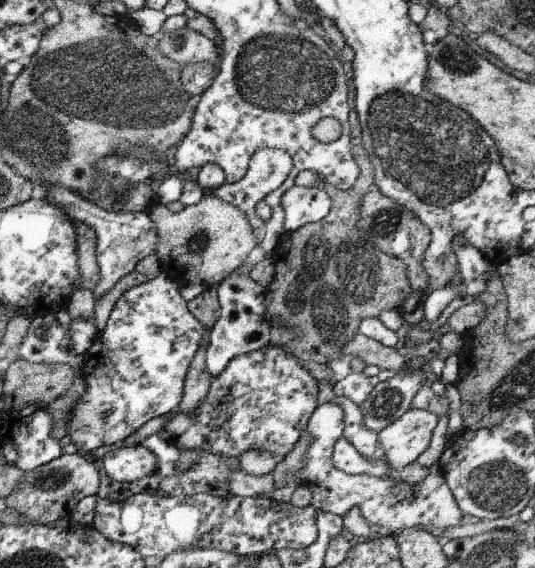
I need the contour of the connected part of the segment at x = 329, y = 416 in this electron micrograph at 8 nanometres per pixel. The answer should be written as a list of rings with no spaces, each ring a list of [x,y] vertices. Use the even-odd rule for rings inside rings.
[[[334,402],[318,405],[310,417],[306,432],[314,438],[306,450],[306,466],[300,470],[301,482],[312,492],[311,505],[316,510],[344,516],[352,508],[358,508],[366,522],[383,532],[426,526],[426,528],[446,528],[458,526],[462,520],[462,512],[444,480],[438,464],[430,466],[428,476],[415,485],[399,483],[395,477],[386,479],[372,474],[349,475],[331,463],[331,453],[336,440],[343,436],[345,427],[344,412]]]

